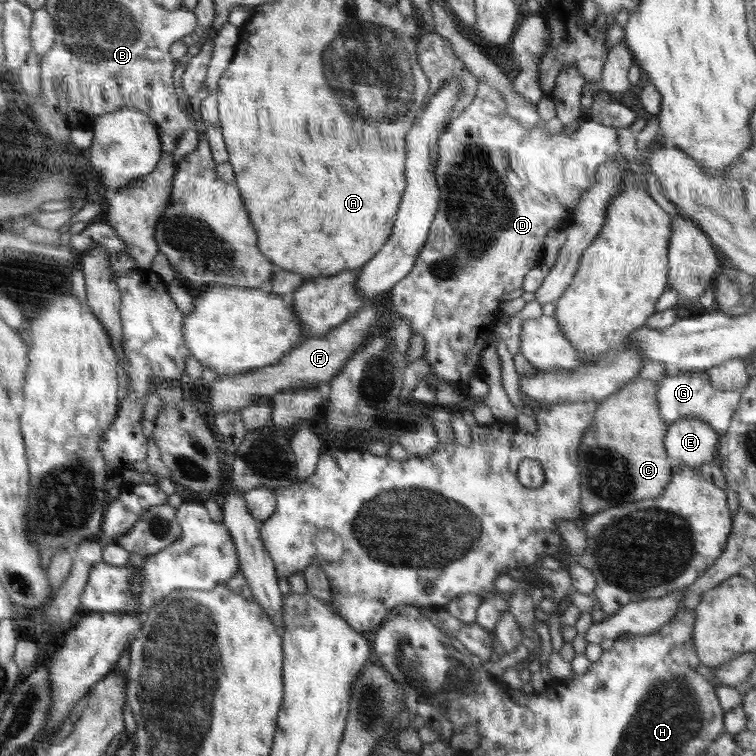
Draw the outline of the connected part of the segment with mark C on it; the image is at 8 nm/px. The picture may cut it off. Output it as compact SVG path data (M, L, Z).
M635 377L620 391L597 402L594 421L580 439L576 461L580 472L581 505L586 516L610 506L660 496L668 486L675 467L665 450L664 436L668 427L658 413L656 388L656 381Z

